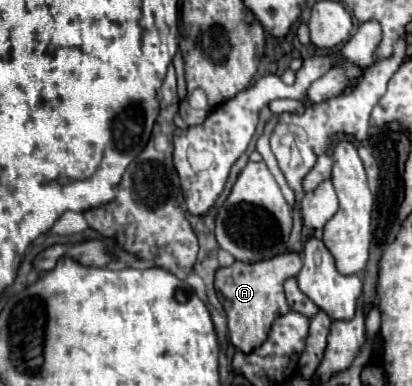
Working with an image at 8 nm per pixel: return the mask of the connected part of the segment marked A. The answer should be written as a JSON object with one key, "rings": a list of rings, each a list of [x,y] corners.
{"rings":[[[283,253],[281,257],[257,261],[253,265],[245,265],[241,261],[231,267],[221,267],[215,275],[215,289],[221,295],[221,305],[227,315],[229,339],[241,353],[249,355],[257,349],[269,335],[273,321],[289,311],[285,301],[283,283],[289,277],[295,277],[301,269],[301,257],[297,253]]]}

